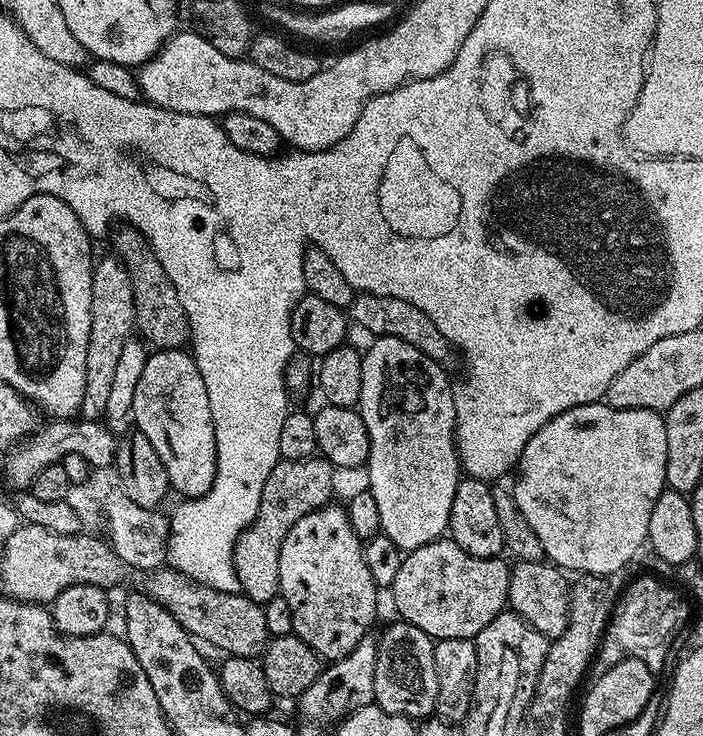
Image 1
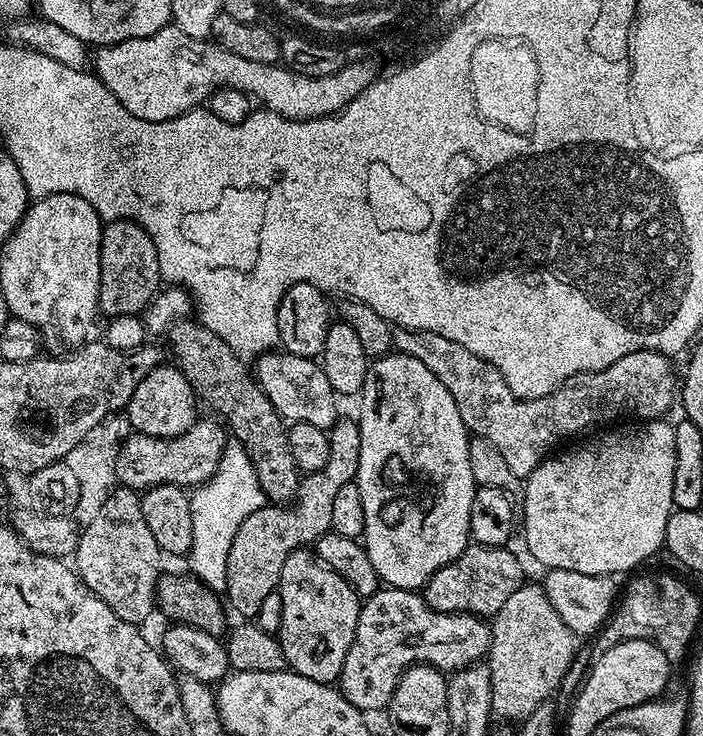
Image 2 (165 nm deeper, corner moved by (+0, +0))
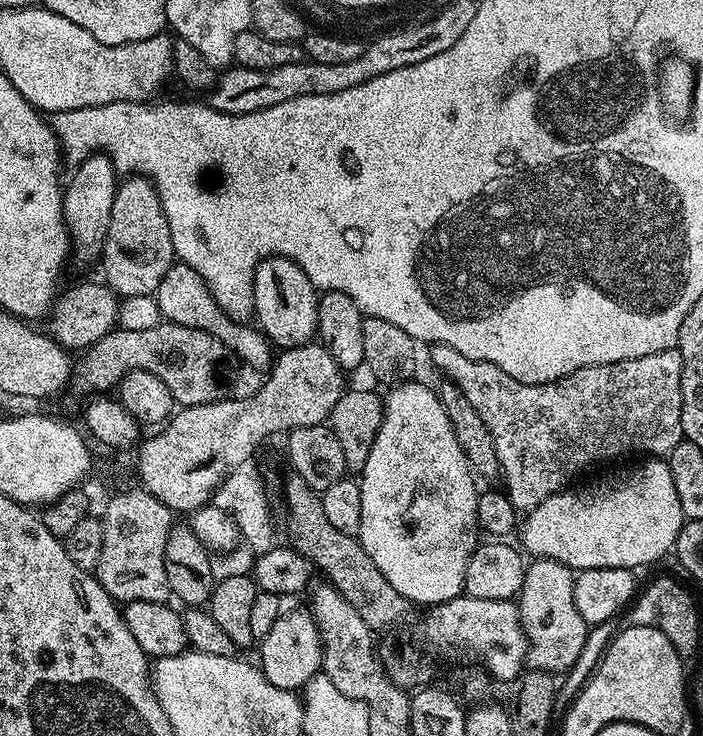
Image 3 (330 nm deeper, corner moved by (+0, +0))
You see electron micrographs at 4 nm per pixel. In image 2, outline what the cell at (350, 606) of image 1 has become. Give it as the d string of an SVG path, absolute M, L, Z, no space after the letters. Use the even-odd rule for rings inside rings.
M308 550L292 552L290 558L286 558L278 590L282 594L282 626L278 639L285 665L314 682L339 681L346 654L354 642L362 597Z

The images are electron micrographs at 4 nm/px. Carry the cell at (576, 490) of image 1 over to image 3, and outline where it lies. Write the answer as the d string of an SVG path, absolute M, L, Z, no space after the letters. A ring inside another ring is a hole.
M650 458L644 467L632 468L624 476L620 477L618 482L608 482L605 486L598 486L588 490L578 490L576 492L568 492L572 490L561 490L554 495L544 499L536 508L527 513L525 517L525 524L521 525L522 542L521 547L527 552L532 552L531 555L541 559L554 560L562 562L573 571L580 571L582 569L608 569L608 568L631 568L633 570L639 569L638 566L650 564L662 556L666 555L675 547L675 542L678 534L681 532L681 526L685 522L684 515L682 514L682 506L678 500L678 494L674 487L674 480L670 475L669 466L667 461L660 458Z

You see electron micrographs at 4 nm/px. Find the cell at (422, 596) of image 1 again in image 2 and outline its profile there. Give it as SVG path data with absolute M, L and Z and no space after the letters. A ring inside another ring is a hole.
M469 543L468 549L457 560L442 566L428 579L422 589L424 601L439 612L468 612L472 616L491 618L525 583L524 568L511 552L511 547L487 548L484 544Z

